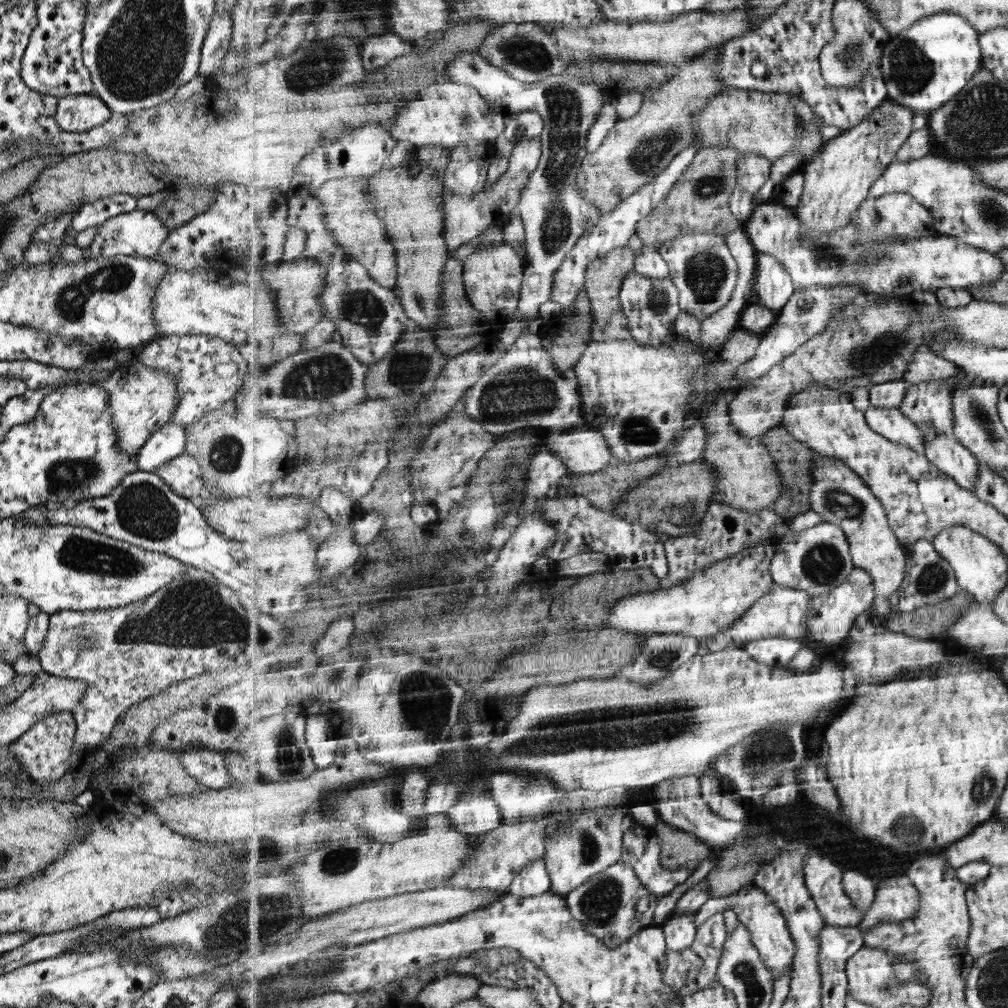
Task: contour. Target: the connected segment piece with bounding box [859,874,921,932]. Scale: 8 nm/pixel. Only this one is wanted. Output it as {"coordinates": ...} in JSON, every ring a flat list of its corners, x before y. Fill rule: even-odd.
{"coordinates":[[907,874,889,877,877,884,873,905,860,922,862,931,885,922,911,920,921,909,920,890]]}

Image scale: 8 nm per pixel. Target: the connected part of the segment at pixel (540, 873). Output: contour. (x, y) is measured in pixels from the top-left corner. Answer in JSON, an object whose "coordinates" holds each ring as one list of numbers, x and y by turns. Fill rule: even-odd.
{"coordinates":[[536,860,529,867,526,867,515,875,509,892,511,894,527,898,531,896,541,896,551,892,552,880,546,867,546,861]]}

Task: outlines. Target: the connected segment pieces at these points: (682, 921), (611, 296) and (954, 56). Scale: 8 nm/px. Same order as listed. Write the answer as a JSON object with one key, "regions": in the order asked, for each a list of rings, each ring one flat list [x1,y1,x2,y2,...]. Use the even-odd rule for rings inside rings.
{"regions":[[[676,915,671,917,662,928,666,934,668,950,687,950,694,942,698,933,696,916]],[[616,247,609,254,594,260,587,269,585,291,592,302,594,323,592,326,593,341,634,339,628,317,622,308,620,299,621,287,629,273,635,272,636,251,629,247]],[[941,13,918,20,911,28,890,39,880,60,888,84,888,98,915,112,924,111,927,114,943,109,945,104,964,90,983,66,984,56,977,29,964,16,953,13]]]}

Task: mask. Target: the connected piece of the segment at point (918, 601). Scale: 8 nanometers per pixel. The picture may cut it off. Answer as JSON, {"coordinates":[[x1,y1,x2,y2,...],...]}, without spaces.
{"coordinates":[[929,539,918,540,906,549,908,570,904,583,898,590,899,609,913,612,925,605,935,605,953,598,960,590,955,569,941,556]]}

